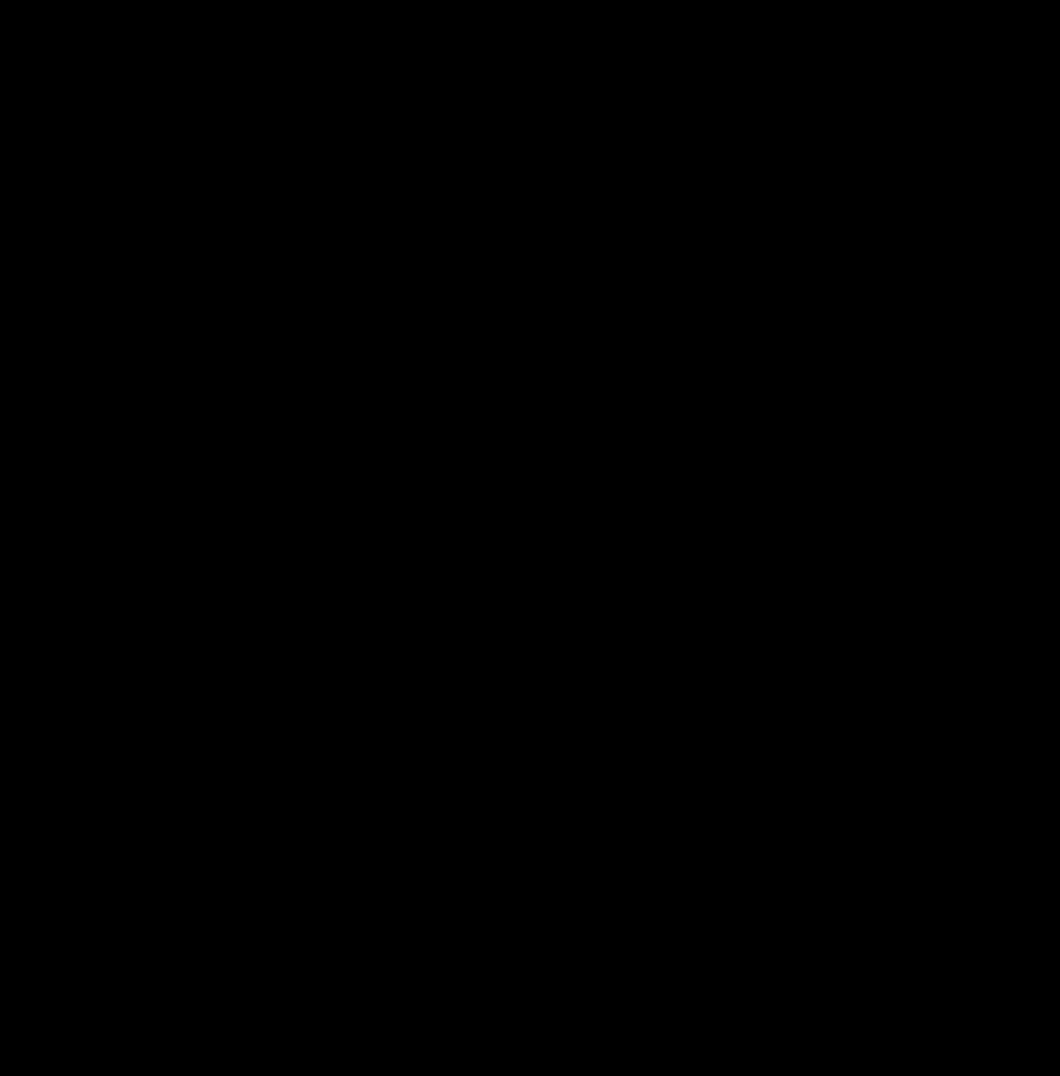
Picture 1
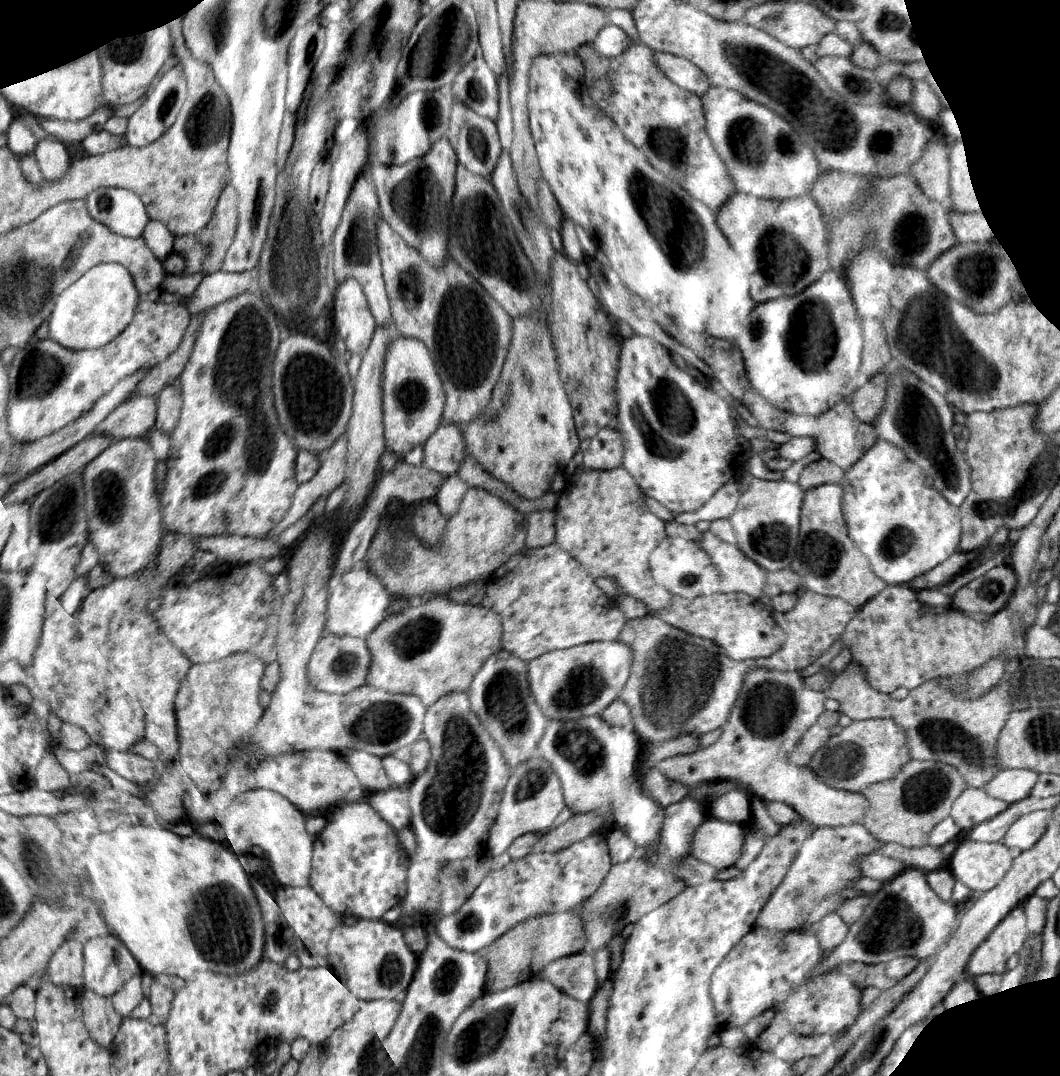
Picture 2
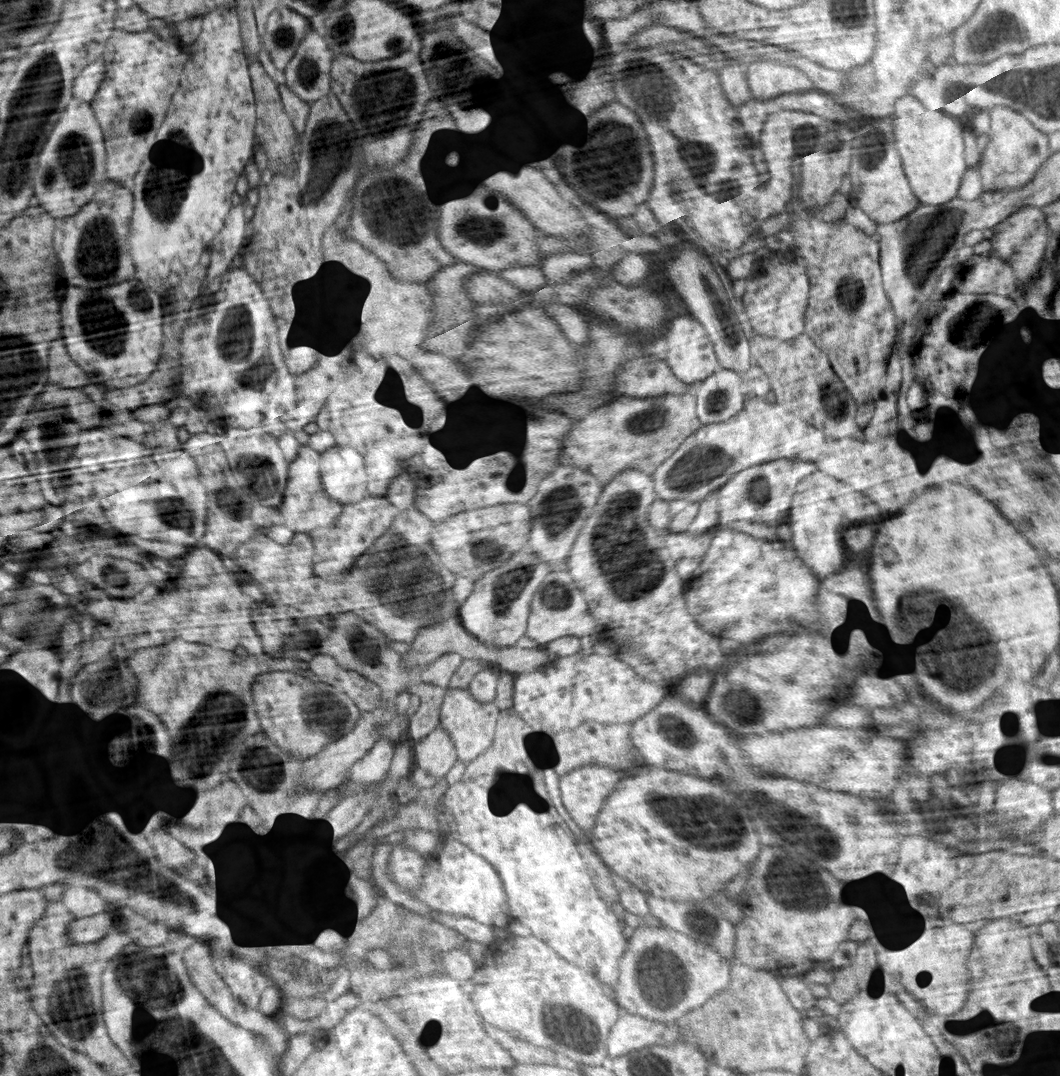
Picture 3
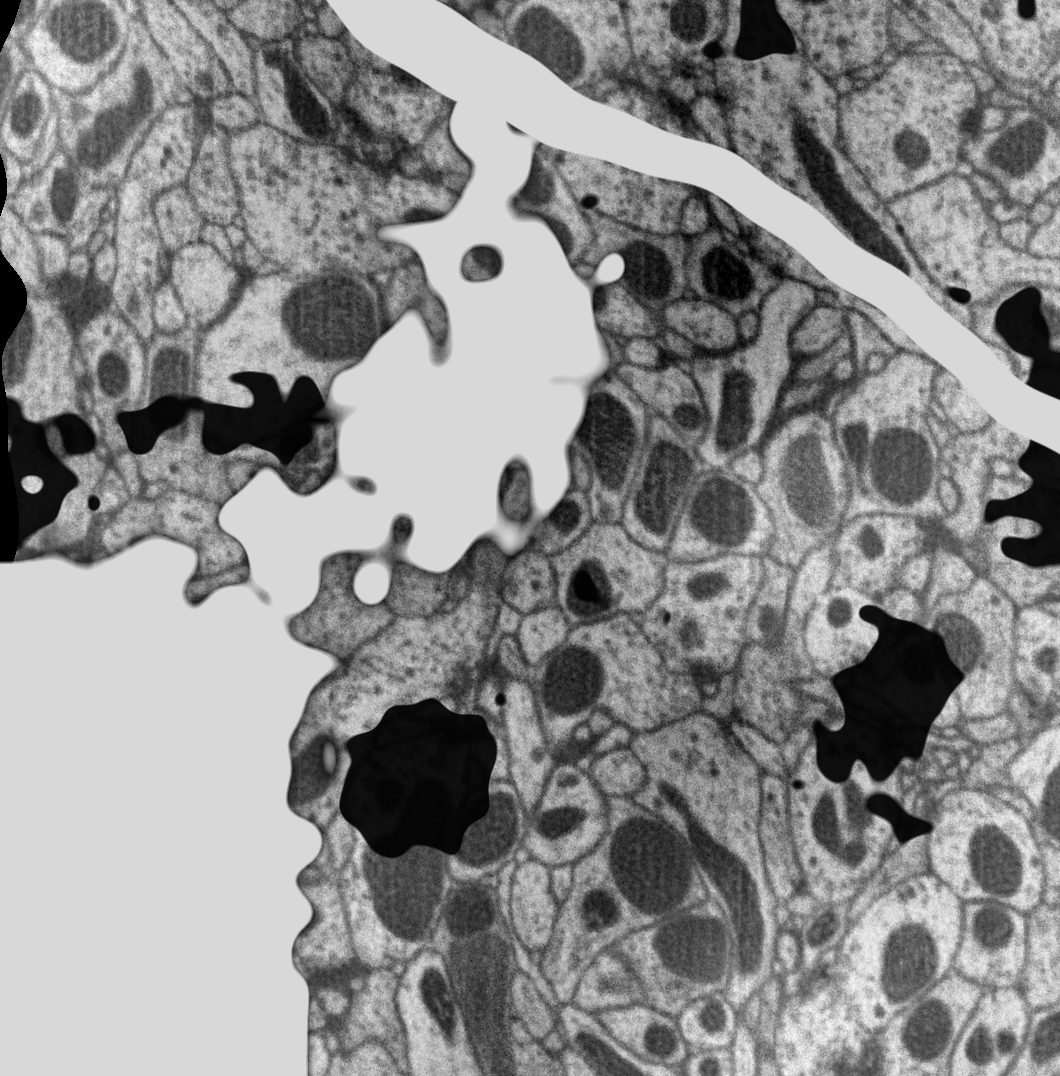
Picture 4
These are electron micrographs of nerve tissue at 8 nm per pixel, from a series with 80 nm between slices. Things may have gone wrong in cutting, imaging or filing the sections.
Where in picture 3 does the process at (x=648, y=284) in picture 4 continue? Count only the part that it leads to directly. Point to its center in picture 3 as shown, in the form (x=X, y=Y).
(x=591, y=741)

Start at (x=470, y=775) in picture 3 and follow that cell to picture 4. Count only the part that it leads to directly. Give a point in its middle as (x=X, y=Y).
(x=736, y=282)

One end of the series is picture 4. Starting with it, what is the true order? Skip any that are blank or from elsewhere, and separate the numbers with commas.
4, 2, 3

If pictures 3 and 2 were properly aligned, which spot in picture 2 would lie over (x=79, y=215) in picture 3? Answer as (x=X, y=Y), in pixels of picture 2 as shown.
(x=777, y=203)

